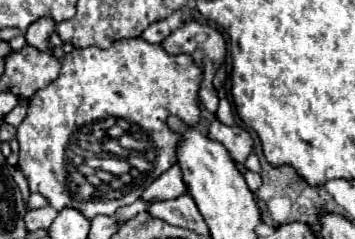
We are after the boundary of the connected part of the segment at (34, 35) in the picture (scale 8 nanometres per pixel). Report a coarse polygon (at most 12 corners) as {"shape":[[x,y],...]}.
{"shape":[[50,17],[34,21],[26,31],[26,41],[48,49],[48,37],[56,29]]}

